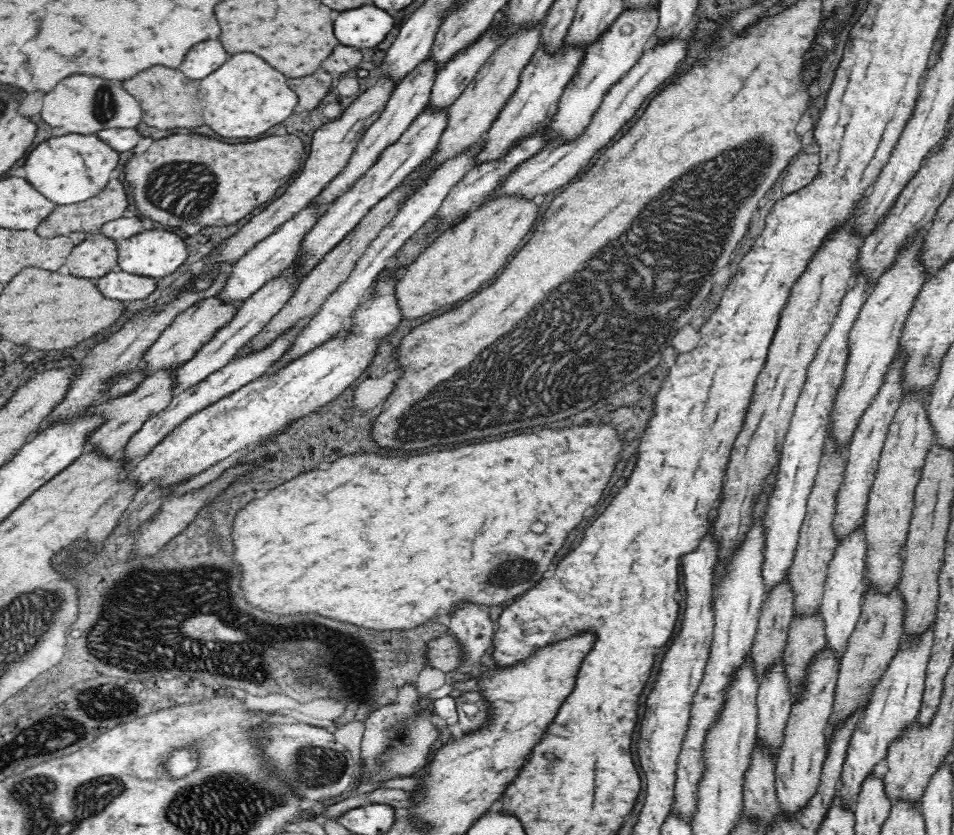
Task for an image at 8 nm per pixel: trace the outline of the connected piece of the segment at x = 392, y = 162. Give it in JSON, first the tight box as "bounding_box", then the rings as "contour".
{"bounding_box":[298,105,448,274],"contour":[[[427,105],[420,114],[404,129],[400,138],[394,144],[389,144],[368,167],[366,172],[334,202],[328,212],[314,224],[314,228],[306,234],[298,256],[304,263],[302,271],[308,274],[309,270],[318,264],[318,261],[334,248],[357,224],[366,216],[372,206],[381,201],[386,194],[391,193],[398,185],[402,184],[406,175],[409,175],[416,166],[435,152],[444,128],[448,128],[448,108],[432,107]]]}

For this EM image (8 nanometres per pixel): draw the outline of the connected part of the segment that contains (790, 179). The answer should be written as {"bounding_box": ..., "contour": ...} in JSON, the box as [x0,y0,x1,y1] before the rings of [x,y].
{"bounding_box":[780,152,820,194],"contour":[[[800,152],[782,171],[780,190],[784,194],[792,194],[808,186],[816,179],[819,172],[820,159],[818,153],[806,154]]]}

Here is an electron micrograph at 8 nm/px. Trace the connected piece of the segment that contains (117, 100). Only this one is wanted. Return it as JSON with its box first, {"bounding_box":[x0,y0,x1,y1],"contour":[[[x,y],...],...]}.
{"bounding_box":[42,76,142,134],"contour":[[[70,76],[44,98],[42,120],[52,128],[62,128],[66,134],[94,134],[104,128],[136,128],[142,122],[142,112],[140,104],[124,92],[120,82]]]}

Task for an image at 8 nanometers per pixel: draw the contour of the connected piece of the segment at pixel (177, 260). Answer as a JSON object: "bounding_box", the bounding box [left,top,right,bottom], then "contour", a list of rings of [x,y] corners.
{"bounding_box":[116,228,188,279],"contour":[[[152,228],[144,230],[128,240],[116,242],[118,269],[136,276],[159,279],[178,270],[188,256],[186,243],[170,230]]]}

